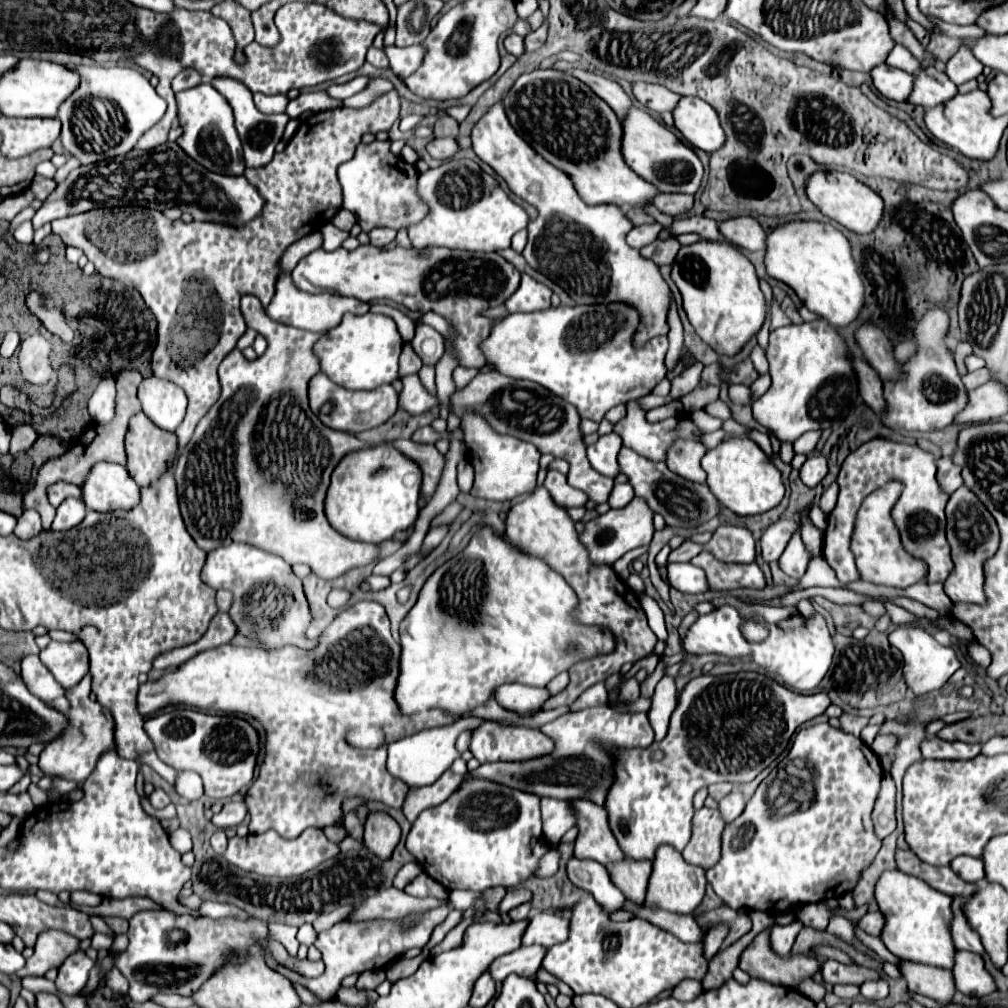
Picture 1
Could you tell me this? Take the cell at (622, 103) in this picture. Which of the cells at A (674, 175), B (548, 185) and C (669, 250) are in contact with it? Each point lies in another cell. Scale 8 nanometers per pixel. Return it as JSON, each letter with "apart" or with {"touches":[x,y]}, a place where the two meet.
{"A":{"touches":[626,112]},"B":"apart","C":"apart"}

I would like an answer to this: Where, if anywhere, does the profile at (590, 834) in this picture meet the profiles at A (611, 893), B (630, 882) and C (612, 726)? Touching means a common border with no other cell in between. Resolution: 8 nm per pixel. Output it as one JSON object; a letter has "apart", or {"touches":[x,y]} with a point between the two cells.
{"A":{"touches":[589,860]},"B":{"touches":[615,861]},"C":{"touches":[586,799]}}

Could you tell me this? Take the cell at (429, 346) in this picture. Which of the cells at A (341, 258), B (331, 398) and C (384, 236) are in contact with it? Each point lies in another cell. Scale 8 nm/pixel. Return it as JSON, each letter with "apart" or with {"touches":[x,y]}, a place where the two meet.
{"A":{"touches":[444,345]},"B":"apart","C":"apart"}

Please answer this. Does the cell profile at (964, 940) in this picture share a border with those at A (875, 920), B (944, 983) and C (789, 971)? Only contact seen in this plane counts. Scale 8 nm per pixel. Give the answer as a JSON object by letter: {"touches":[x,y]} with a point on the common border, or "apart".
{"A":"apart","B":"apart","C":"apart"}

